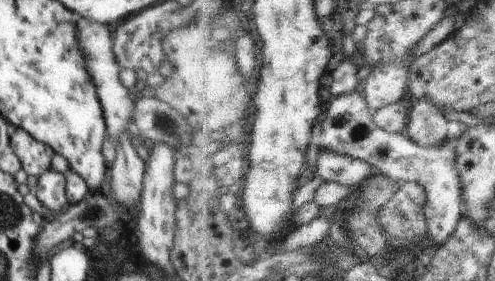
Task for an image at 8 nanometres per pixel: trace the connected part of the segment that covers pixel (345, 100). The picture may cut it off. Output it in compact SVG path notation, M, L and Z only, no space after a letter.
M360 92L347 94L333 100L322 123L323 131L317 139L320 152L330 151L341 155L364 159L375 166L377 174L386 175L391 181L421 182L429 190L429 204L426 207L429 218L428 238L439 248L444 246L458 228L462 220L462 200L465 191L457 160L458 139L449 139L445 149L440 146L423 147L407 134L391 133L384 130L375 121L367 97Z

